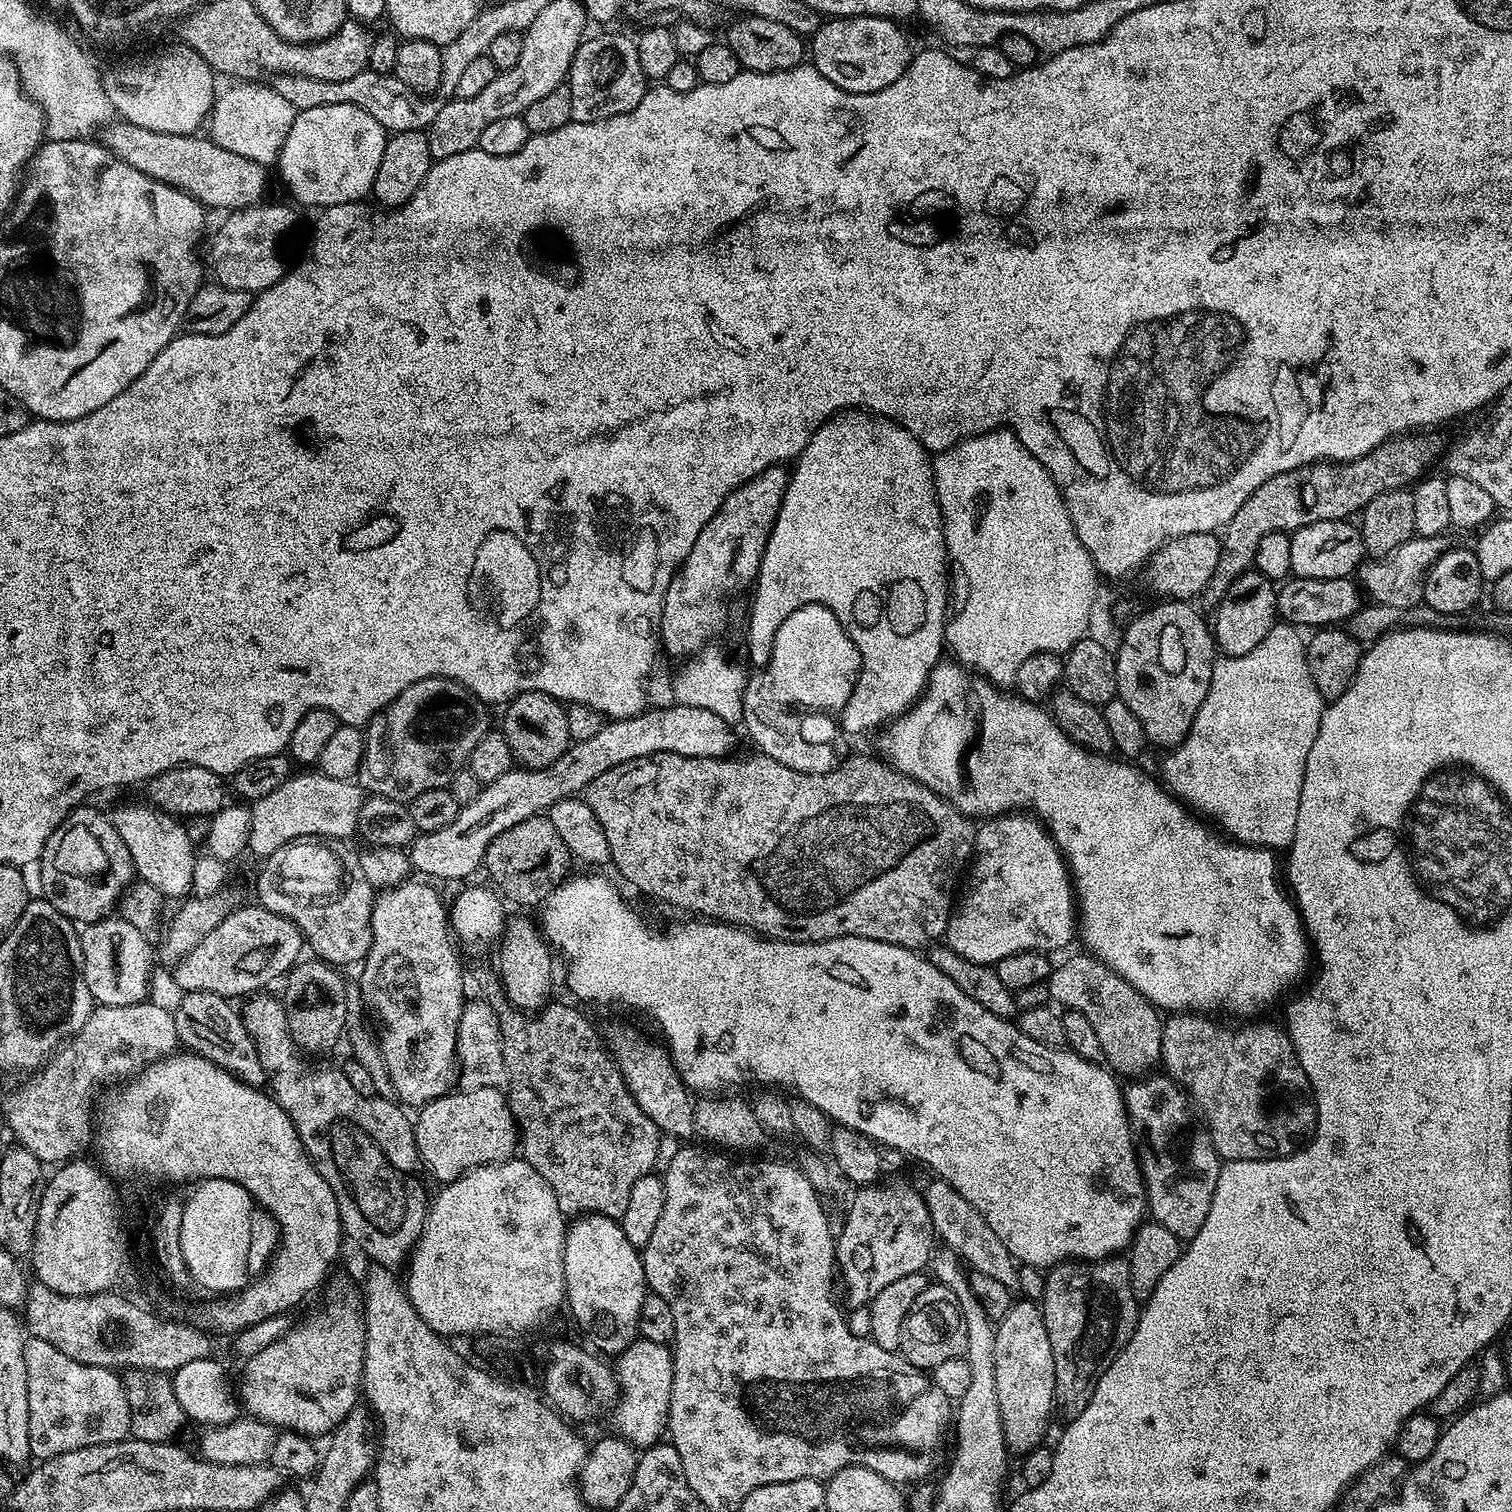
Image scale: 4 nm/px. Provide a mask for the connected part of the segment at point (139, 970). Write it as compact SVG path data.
M119 918L95 920L79 929L82 946L82 970L86 978L86 986L90 986L93 1001L100 1006L130 1006L142 1004L149 999L148 983L152 980L152 964L154 965L154 948L148 945L149 937L145 933L134 930L130 922Z

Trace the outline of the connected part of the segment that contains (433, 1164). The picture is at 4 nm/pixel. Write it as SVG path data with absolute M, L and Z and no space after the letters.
M501 1089L453 1090L417 1112L420 1113L414 1116L414 1131L420 1162L427 1175L439 1182L454 1181L469 1168L503 1164L517 1155L518 1125Z

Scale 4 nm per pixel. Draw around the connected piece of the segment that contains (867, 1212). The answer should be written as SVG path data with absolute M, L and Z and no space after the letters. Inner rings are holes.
M904 1184L865 1185L859 1187L850 1202L842 1230L836 1236L837 1269L842 1272L842 1280L847 1288L846 1300L853 1308L867 1307L879 1290L890 1286L895 1279L907 1274L923 1271L931 1261L936 1248L936 1235L925 1200L921 1193L910 1194Z

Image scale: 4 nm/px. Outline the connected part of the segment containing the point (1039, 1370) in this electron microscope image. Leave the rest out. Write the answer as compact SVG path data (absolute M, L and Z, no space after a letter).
M1017 1299L996 1324L994 1383L998 1385L998 1407L1007 1447L1017 1454L1041 1447L1043 1440L1040 1439L1054 1413L1056 1375L1044 1310L1037 1301Z

